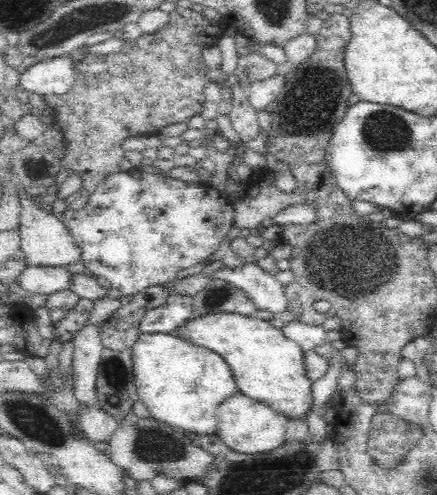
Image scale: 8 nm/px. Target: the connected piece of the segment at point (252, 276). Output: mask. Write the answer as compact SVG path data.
M254 262L238 268L224 268L212 274L212 281L224 281L242 291L257 310L268 310L275 315L287 312L285 286Z

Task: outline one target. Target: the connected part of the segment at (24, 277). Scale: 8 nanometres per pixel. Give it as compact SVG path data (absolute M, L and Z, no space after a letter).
M30 265L18 276L15 282L28 294L52 295L60 290L69 290L75 282L74 278L75 274L68 272L65 267Z

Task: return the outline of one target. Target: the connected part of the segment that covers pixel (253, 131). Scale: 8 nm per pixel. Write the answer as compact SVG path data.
M244 83L234 84L231 89L233 92L232 108L227 115L240 140L248 142L261 130L257 121L257 110L249 103L248 91L244 89Z

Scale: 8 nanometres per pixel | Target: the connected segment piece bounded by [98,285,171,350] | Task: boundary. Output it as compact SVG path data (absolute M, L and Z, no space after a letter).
M160 285L146 288L102 321L98 327L103 347L113 350L131 349L139 338L137 328L141 316L166 302L170 291Z

